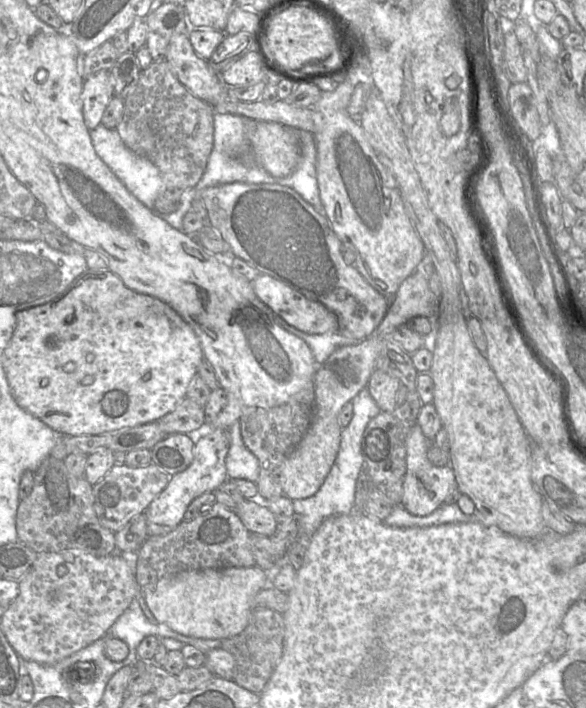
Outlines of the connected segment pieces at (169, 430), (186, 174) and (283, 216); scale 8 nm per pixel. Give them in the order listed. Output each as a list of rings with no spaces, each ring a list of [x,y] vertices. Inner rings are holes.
[[[185,397],[174,411],[155,421],[166,435],[171,435],[196,430],[204,424],[204,419],[204,407]]]
[[[166,60],[162,62],[152,62],[151,65],[146,70],[142,70],[140,72],[137,84],[135,85],[134,89],[125,98],[124,103],[125,103],[125,111],[124,111],[123,118],[115,129],[119,133],[124,144],[136,154],[141,154],[143,153],[143,151],[147,153],[152,148],[155,139],[155,146],[156,146],[155,157],[151,158],[150,160],[160,171],[162,180],[165,184],[165,191],[159,194],[158,197],[156,198],[154,202],[154,211],[156,213],[162,213],[162,214],[172,213],[178,209],[180,205],[180,198],[182,193],[189,188],[194,188],[202,178],[202,175],[206,169],[207,162],[213,148],[213,136],[214,136],[213,116],[215,113],[214,109],[208,103],[194,96],[178,80],[178,78],[172,71],[170,64]]]
[[[234,182],[209,187],[198,193],[208,213],[208,224],[228,243],[231,257],[244,260],[260,274],[268,275],[307,299],[323,304],[337,316],[338,331],[345,336],[362,341],[375,333],[388,311],[391,299],[368,284],[354,265],[344,262],[340,253],[341,241],[326,216],[317,212],[295,190],[276,183]]]

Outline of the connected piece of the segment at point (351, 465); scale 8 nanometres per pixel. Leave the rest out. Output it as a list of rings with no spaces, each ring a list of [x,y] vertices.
[[[366,387],[352,399],[352,404],[352,419],[345,428],[342,428],[337,458],[323,484],[314,495],[292,500],[300,530],[308,539],[311,539],[311,536],[325,518],[349,514],[354,511],[356,481],[360,473],[364,471],[364,459],[361,449],[362,436],[366,426],[371,419],[379,414],[380,409]]]

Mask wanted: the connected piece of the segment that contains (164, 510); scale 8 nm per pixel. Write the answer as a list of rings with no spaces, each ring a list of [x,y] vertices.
[[[214,429],[199,439],[194,445],[194,457],[191,464],[184,471],[172,475],[168,485],[146,509],[148,537],[166,535],[173,531],[184,521],[184,514],[194,499],[205,492],[213,492],[223,486],[228,480],[226,456],[229,445],[228,429]]]

